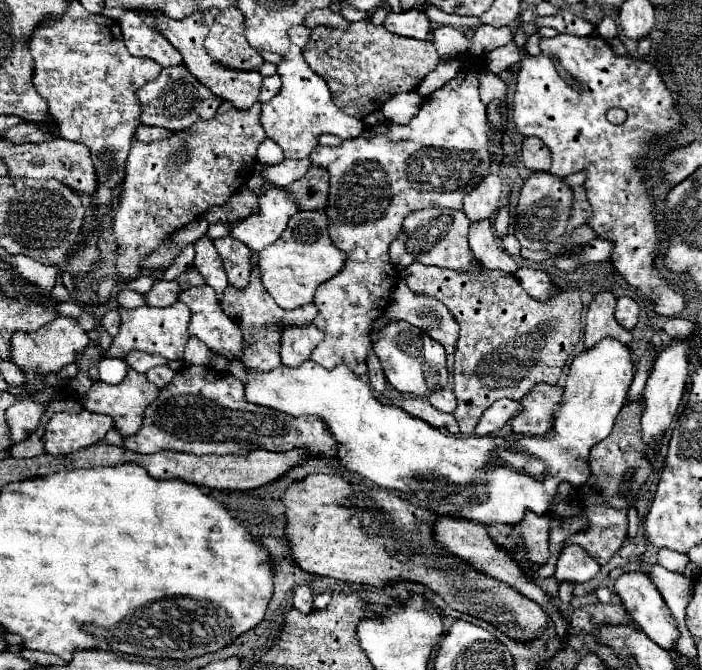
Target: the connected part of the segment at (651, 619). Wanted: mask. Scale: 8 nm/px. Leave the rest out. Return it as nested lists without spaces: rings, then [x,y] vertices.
[[[623,573],[617,583],[615,583],[615,591],[621,597],[625,609],[631,613],[631,619],[637,623],[637,627],[651,639],[655,641],[661,649],[665,651],[673,651],[677,647],[677,639],[679,639],[679,629],[677,629],[677,621],[671,615],[667,603],[663,601],[661,593],[657,591],[657,587],[653,585],[653,581],[645,575],[645,573]]]

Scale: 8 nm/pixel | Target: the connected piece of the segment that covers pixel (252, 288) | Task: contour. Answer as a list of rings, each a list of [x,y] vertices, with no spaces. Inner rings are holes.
[[[253,253],[253,273],[251,273],[251,285],[239,293],[235,293],[235,289],[227,287],[225,297],[223,297],[223,305],[221,309],[239,325],[239,329],[243,329],[243,365],[247,369],[259,369],[259,371],[269,371],[275,369],[281,364],[280,358],[280,339],[281,325],[303,325],[303,323],[313,323],[313,319],[317,317],[317,307],[313,303],[305,305],[305,307],[297,307],[293,311],[285,311],[279,305],[275,305],[273,297],[267,295],[267,291],[263,289],[263,285],[259,283],[259,271],[257,271],[257,253]]]

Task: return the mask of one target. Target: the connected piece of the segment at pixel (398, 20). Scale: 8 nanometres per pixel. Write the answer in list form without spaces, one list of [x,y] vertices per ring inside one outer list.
[[[417,3],[413,9],[409,9],[405,13],[391,11],[383,25],[387,27],[387,31],[391,31],[395,35],[413,37],[413,39],[429,39],[433,25],[431,25],[429,17],[425,15],[427,7],[429,7],[427,3]]]

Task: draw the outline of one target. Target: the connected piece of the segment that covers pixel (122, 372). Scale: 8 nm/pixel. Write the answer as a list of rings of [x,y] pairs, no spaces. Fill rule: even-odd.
[[[103,359],[99,363],[99,379],[109,385],[117,385],[127,377],[129,365],[123,359]]]

